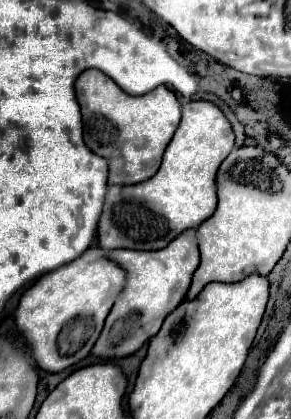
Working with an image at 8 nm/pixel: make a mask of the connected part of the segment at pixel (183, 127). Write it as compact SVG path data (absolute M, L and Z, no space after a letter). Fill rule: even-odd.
M209 101L183 105L183 119L165 149L159 171L137 185L111 185L97 227L101 249L163 249L179 233L197 229L217 207L215 173L235 147L231 123L219 107Z

